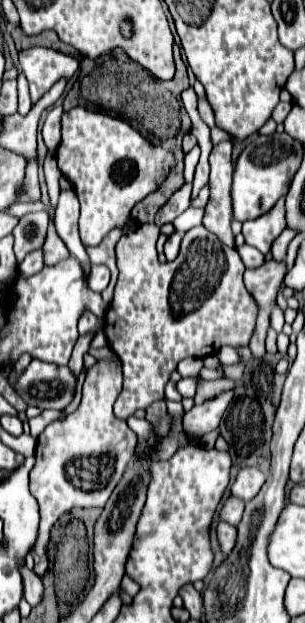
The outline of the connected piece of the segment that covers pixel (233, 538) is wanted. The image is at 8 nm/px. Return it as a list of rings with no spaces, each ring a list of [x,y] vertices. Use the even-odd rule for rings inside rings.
[[[219,523],[217,525],[217,535],[219,535],[219,543],[221,543],[221,549],[225,553],[229,553],[235,545],[237,545],[237,529],[229,523]]]

